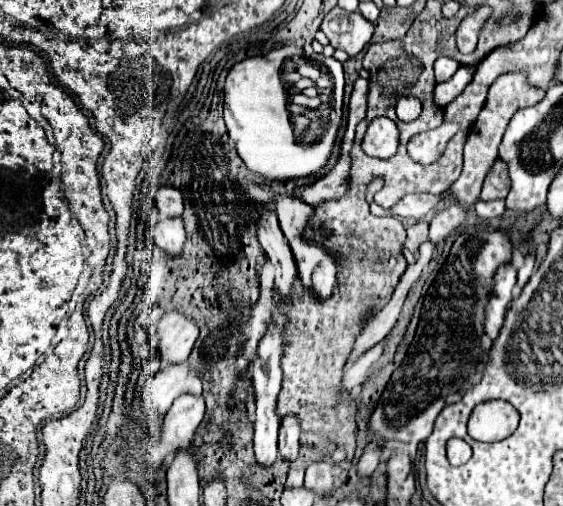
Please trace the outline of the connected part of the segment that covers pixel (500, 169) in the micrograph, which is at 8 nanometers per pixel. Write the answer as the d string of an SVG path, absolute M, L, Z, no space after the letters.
M495 159L495 165L489 167L489 173L483 181L483 191L481 199L491 201L491 199L505 199L509 193L509 177L507 177L507 163L501 159Z

